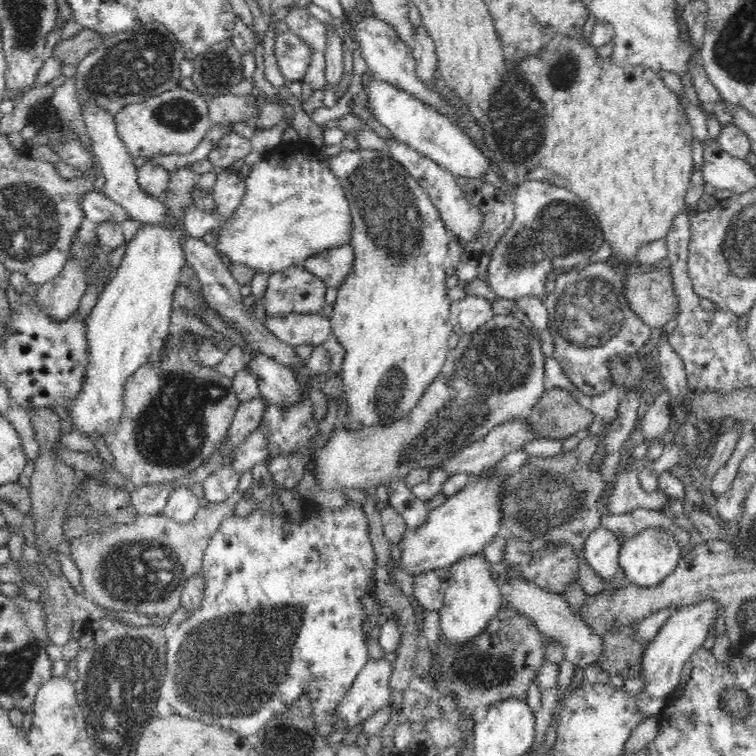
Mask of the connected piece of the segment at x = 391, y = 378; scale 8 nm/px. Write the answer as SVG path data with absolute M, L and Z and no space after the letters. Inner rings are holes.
M342 148L341 152L332 156L328 164L332 173L338 178L344 189L345 199L350 203L350 214L352 217L352 230L350 230L350 246L354 249L354 266L350 274L346 274L346 280L338 286L336 302L333 306L333 312L330 315L331 333L334 333L338 342L344 347L344 360L340 375L344 383L344 395L348 401L348 416L353 418L355 423L353 427L364 428L372 425L383 425L394 422L399 418L405 417L417 404L418 400L424 394L424 391L430 383L439 375L445 363L448 349L448 340L452 334L453 326L449 322L451 298L448 296L446 287L446 272L444 269L445 258L449 255L450 234L448 234L445 222L441 219L439 210L434 206L428 193L420 183L414 179L404 166L401 166L390 153L376 149L346 150Z

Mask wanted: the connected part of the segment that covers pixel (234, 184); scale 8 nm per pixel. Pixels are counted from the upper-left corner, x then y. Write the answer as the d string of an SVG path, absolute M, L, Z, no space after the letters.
M220 170L217 174L216 184L211 195L215 202L214 212L221 215L221 220L226 222L232 218L234 210L242 204L242 198L246 192L245 179L240 178L239 172L232 170Z

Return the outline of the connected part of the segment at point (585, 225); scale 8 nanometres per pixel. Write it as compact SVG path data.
M526 181L514 187L514 222L500 238L488 264L488 281L496 295L517 299L544 294L548 274L583 270L588 258L604 244L598 216L587 202L550 181Z

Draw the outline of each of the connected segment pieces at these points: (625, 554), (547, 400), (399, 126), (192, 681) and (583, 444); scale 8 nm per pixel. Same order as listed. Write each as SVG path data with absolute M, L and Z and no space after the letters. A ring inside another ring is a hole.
M648 528L621 544L619 566L625 571L626 577L633 585L642 588L658 586L674 570L682 559L682 546L677 542L678 537L673 536L662 528Z
M547 389L527 413L526 423L538 433L536 438L566 439L579 430L587 430L594 413L582 408L564 408L564 392Z
M372 80L367 88L367 105L373 116L392 132L397 140L430 158L439 167L448 170L454 177L486 180L486 172L491 170L491 162L448 116L444 116L432 106L418 101L410 93L396 89L383 80Z
M349 499L347 504L343 511L318 508L316 512L312 512L316 518L308 518L302 524L290 522L288 516L280 518L272 508L266 514L254 511L247 518L233 515L222 522L219 530L213 535L213 538L210 538L203 557L201 572L204 575L206 590L204 590L202 602L187 619L168 633L166 678L162 682L162 698L166 698L166 702L170 702L170 706L174 706L173 714L182 715L182 718L200 719L204 724L218 725L227 731L252 739L271 718L296 703L301 696L306 695L313 700L314 712L312 715L318 726L318 733L326 737L336 730L336 727L332 725L332 714L338 710L342 696L352 688L351 684L358 676L358 672L370 660L368 637L364 635L364 624L373 619L364 611L360 600L369 594L369 589L375 586L373 577L375 577L375 561L377 560L372 540L370 540L370 524L362 506L357 501Z
M589 435L580 440L571 452L562 452L554 458L540 458L528 454L528 461L519 472L502 478L502 533L523 538L550 542L568 542L576 554L582 556L589 535L601 526L598 502L605 490L600 469L593 470L591 460L598 450L600 437Z

